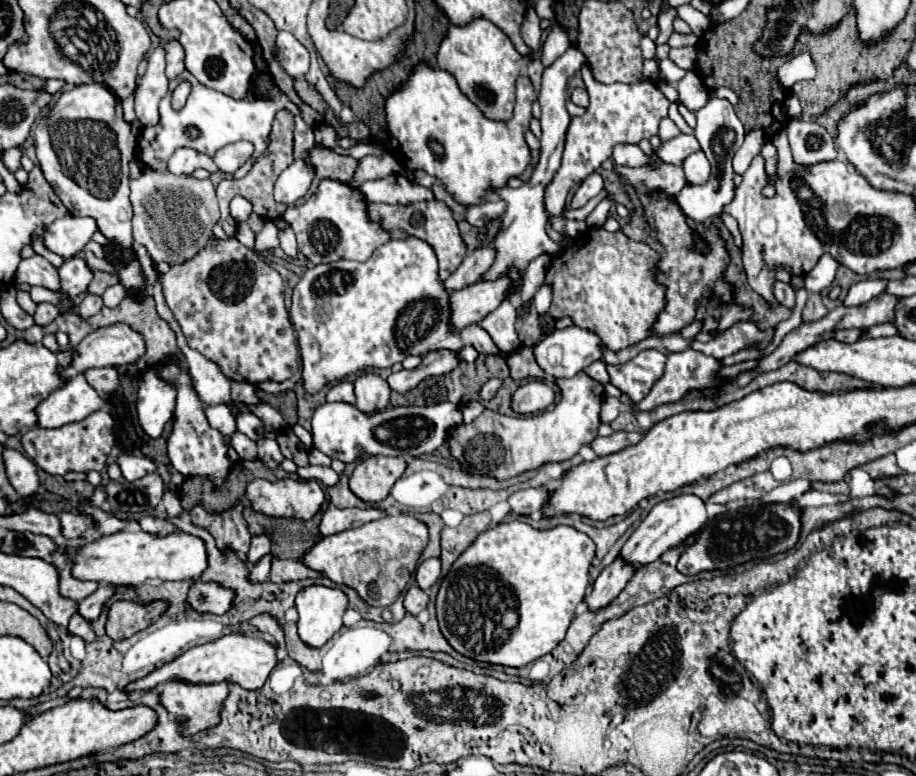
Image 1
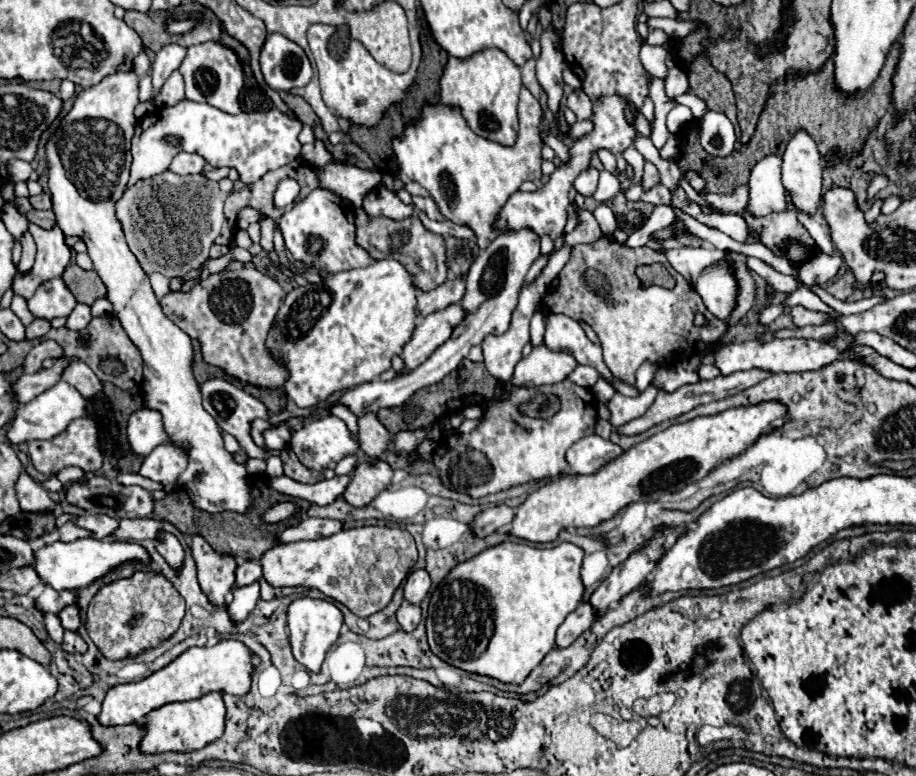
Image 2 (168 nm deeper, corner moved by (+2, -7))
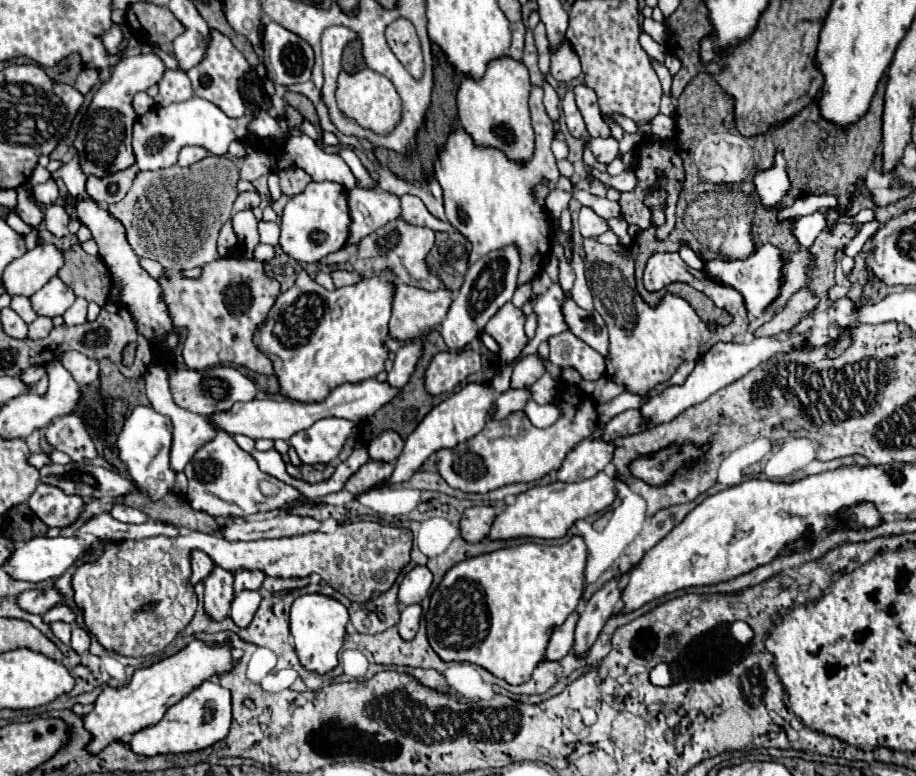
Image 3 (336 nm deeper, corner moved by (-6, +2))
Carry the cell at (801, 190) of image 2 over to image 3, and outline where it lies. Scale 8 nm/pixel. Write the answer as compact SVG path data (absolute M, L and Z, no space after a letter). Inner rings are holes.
M818 209L806 217L794 217L790 219L790 225L792 225L792 235L798 239L798 243L802 247L810 247L826 225L826 211Z

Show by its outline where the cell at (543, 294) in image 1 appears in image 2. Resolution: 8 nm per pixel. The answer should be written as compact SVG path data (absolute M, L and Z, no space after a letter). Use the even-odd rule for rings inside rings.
M536 314L530 324L530 344L536 348L542 344L542 338L544 338L544 316Z

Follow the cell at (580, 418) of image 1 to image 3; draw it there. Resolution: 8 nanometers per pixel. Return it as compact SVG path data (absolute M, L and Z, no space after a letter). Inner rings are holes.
M566 385L558 395L556 405L560 409L560 419L546 429L534 427L522 411L516 411L502 421L488 421L476 437L454 449L440 449L436 453L438 473L450 487L464 493L488 493L510 483L538 481L552 469L558 471L566 453L592 433L592 427L598 423L598 411L594 399L578 385Z

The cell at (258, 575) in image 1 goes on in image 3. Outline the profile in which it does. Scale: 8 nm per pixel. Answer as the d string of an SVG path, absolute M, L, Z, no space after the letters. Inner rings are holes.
M258 589L256 591L242 591L240 595L234 597L230 617L234 619L234 623L238 627L248 627L250 625L256 609L260 605L260 599L262 599L262 595L260 595Z

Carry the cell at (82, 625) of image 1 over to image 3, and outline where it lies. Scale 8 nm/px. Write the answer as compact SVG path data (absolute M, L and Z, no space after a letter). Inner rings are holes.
M72 627L72 641L70 641L70 647L76 651L76 653L84 653L84 651L88 651L88 647L90 647L90 635L84 631L84 629L80 629L80 627Z

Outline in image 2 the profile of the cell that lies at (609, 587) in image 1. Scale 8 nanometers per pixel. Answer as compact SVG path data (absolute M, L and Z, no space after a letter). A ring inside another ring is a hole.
M582 602L558 628L556 632L556 648L570 646L584 630L588 630L594 622L594 612L588 602Z

